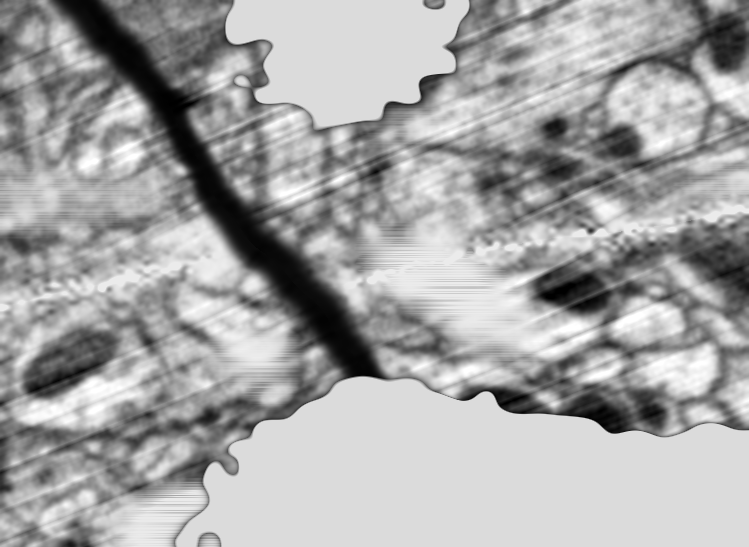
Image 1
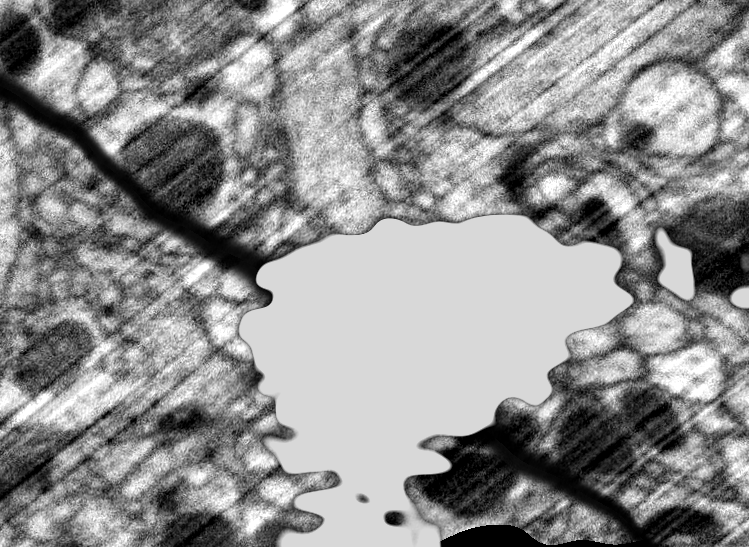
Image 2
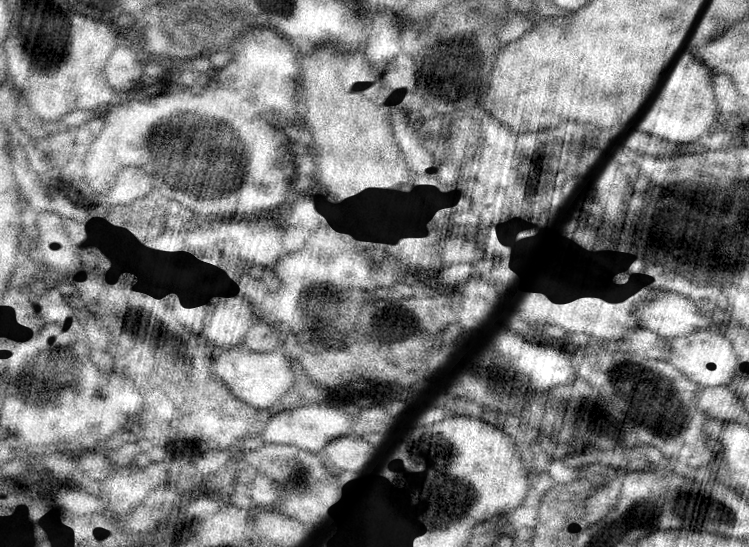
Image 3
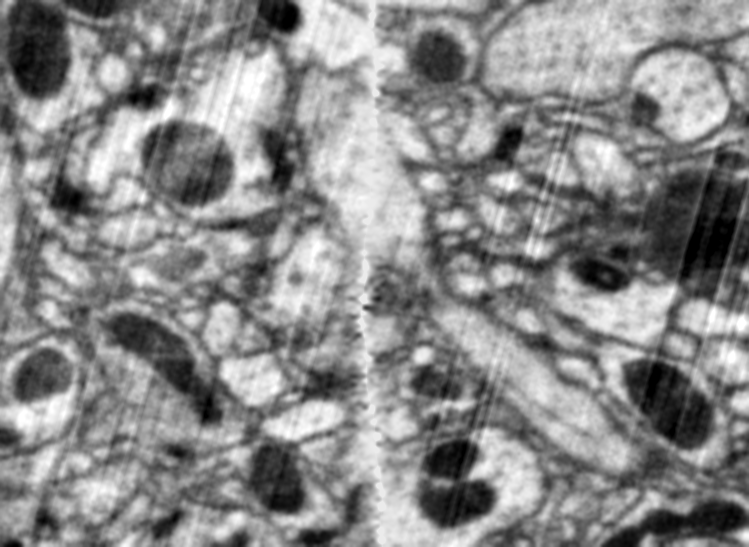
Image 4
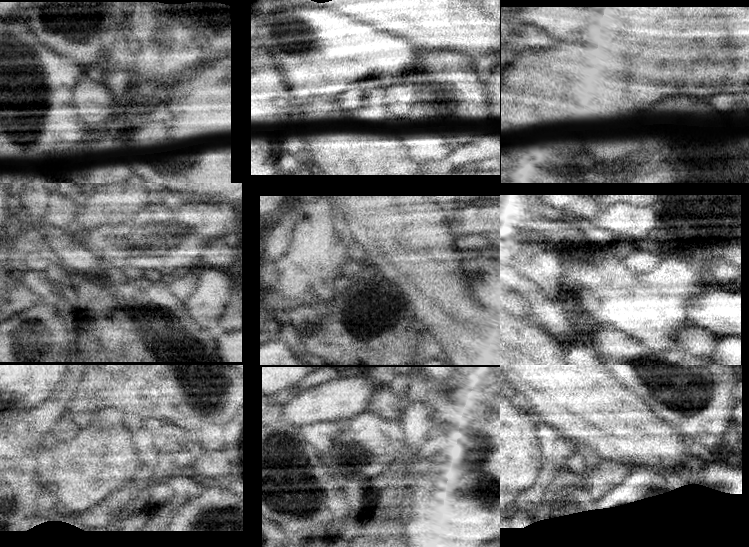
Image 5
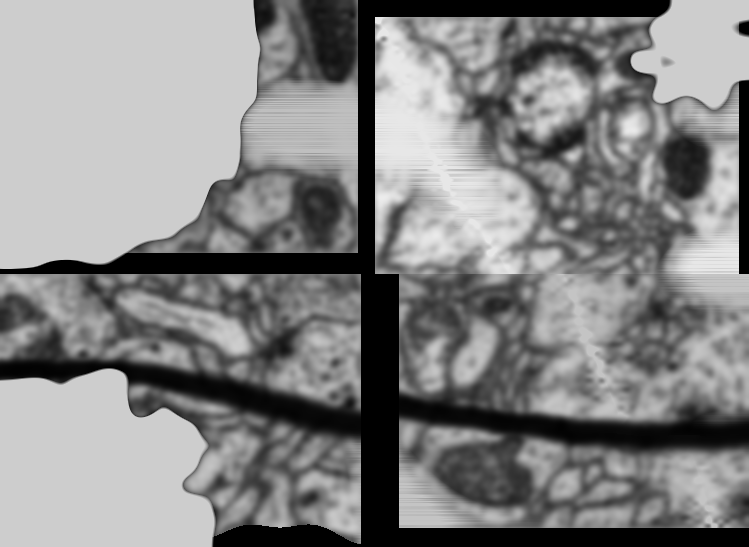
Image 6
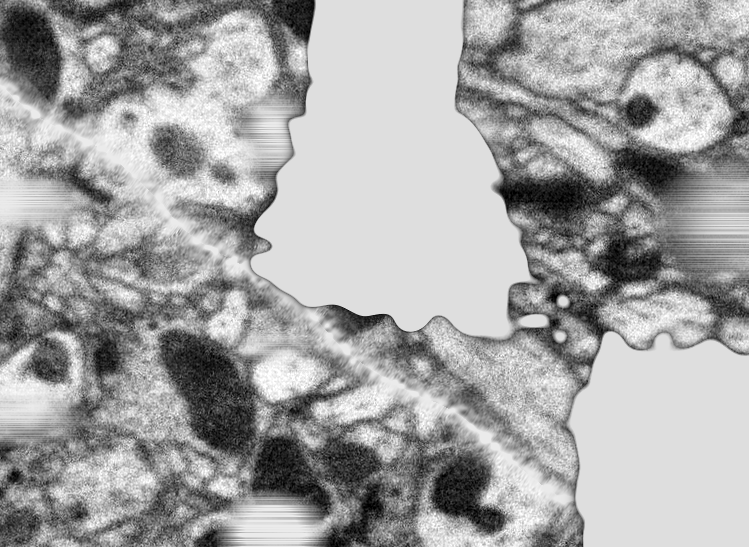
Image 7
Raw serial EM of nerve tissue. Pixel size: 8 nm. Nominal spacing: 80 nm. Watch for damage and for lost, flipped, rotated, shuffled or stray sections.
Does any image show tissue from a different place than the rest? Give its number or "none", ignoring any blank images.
6

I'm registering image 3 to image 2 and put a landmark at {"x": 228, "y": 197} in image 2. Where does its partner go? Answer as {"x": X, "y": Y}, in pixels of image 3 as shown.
{"x": 257, "y": 180}

